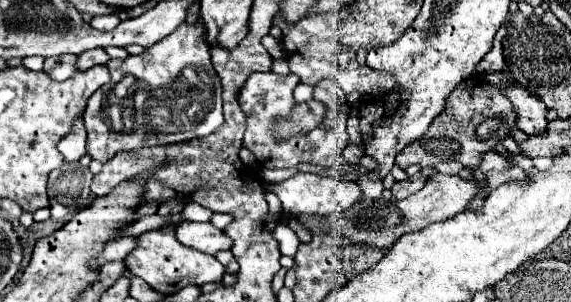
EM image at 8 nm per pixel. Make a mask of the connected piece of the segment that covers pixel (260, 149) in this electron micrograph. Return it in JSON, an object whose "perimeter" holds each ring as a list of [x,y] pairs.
{"perimeter":[[[272,71],[266,73],[252,73],[246,83],[242,85],[238,93],[238,103],[242,111],[246,113],[246,133],[244,133],[244,147],[256,153],[258,161],[268,169],[284,169],[284,167],[296,167],[298,163],[310,163],[310,165],[328,165],[328,159],[336,153],[342,153],[342,149],[348,145],[348,131],[342,131],[342,121],[348,119],[346,111],[342,111],[342,89],[336,81],[324,79],[314,87],[314,99],[322,101],[326,105],[326,117],[320,127],[310,131],[308,135],[298,135],[288,141],[274,141],[272,139],[272,127],[276,117],[288,117],[294,107],[294,87],[298,85],[298,77],[294,73],[290,75],[276,75]]]}

